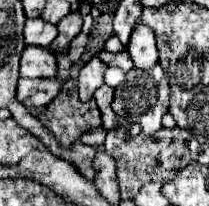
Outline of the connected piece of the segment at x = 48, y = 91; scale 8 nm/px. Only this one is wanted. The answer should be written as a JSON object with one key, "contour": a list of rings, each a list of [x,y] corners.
{"contour":[[[20,79],[18,81],[18,91],[16,91],[16,99],[32,109],[32,107],[44,107],[50,105],[56,95],[60,93],[60,83],[58,79],[50,79],[50,81],[40,81],[40,79]]]}

